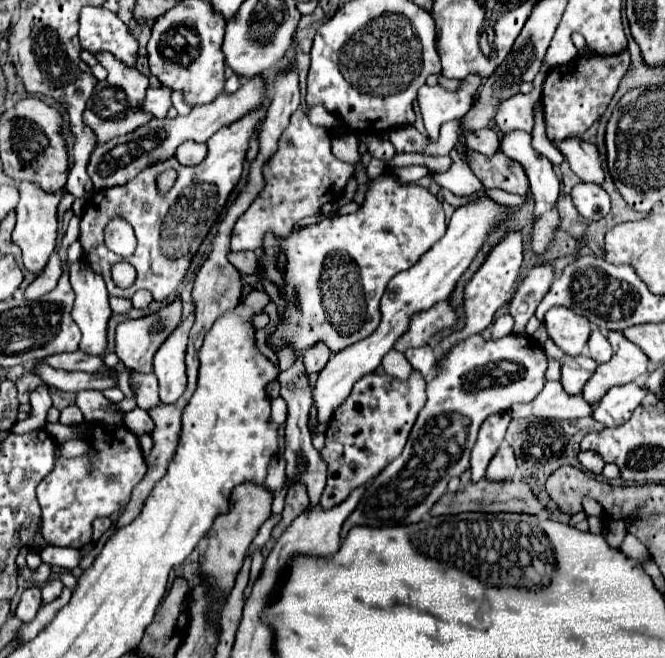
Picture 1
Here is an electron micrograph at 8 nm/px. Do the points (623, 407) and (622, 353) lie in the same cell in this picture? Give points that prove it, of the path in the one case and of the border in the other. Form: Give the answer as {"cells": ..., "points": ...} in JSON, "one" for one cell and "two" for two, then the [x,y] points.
{"cells":"two","points":[[592,405],[597,405],[598,401],[615,386],[624,386],[631,382],[641,382]]}

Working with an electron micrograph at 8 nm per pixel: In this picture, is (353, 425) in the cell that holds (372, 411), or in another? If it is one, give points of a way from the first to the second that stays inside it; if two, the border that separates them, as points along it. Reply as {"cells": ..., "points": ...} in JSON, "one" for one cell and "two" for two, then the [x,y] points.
{"cells":"one","points":[[365,423]]}

